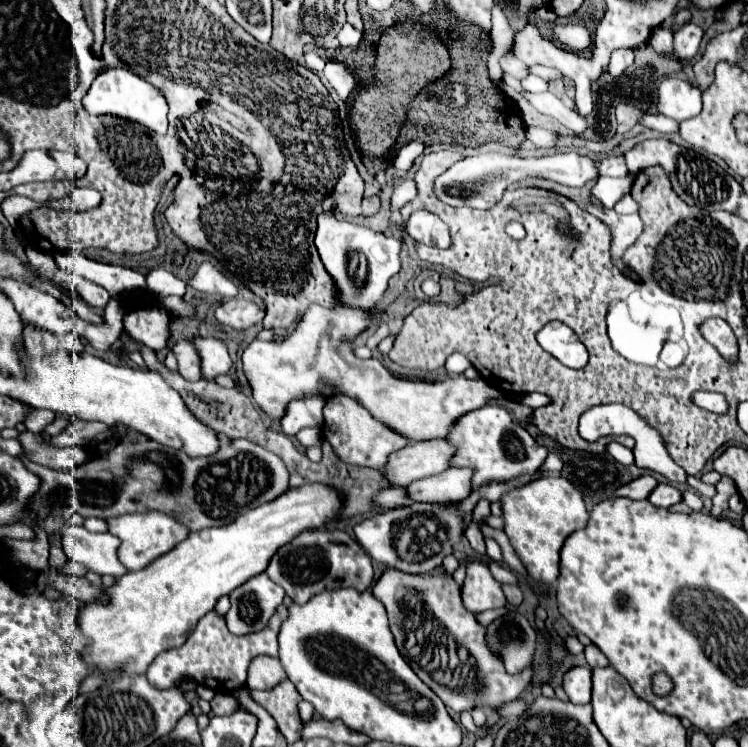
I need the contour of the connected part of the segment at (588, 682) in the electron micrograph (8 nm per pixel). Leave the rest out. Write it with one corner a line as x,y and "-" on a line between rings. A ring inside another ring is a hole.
572,667
564,673
562,687
572,703
590,703
590,691
592,691
592,669
590,667

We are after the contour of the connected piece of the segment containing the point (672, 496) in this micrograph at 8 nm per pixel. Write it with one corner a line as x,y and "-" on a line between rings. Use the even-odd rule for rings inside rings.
660,483
648,497
650,503
654,505
660,505
660,507
670,507
670,505
676,505
682,501
682,491
672,487
670,483

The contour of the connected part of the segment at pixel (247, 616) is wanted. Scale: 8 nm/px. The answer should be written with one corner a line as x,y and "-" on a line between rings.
266,573
250,577
244,585
230,593
230,611
226,625
234,635
260,631
284,601
284,589
276,585

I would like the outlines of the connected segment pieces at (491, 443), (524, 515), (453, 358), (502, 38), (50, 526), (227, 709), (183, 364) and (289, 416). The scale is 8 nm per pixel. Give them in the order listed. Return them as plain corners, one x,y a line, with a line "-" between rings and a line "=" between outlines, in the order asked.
486,405
476,411
458,417
452,425
452,431
446,435
446,441
456,445
456,457
452,457
452,467
472,467
472,491
480,489
484,481
488,483
508,483
522,475
534,475
544,463
548,451
538,445
534,437
518,425
510,413
500,405
=
542,475
502,495
502,511
506,523
504,531
528,575
540,583
554,585
558,579
562,543
570,533
574,533
576,529
584,529
584,525
588,523
582,493
566,477
=
456,353
456,355
450,355
450,357
448,357
448,361
446,361
444,367
446,367
446,371
448,371
450,375
460,375
464,369
470,367
470,361
468,361
464,355
=
494,5
491,13
492,27
490,30
490,41
492,41
492,49
488,53
488,69
492,83
504,96
500,88
500,59
504,53
508,53
514,45
514,29
508,25
506,15
502,13
502,9
498,5
=
50,517
44,521
44,529
48,533
62,533
62,547
68,559
84,565
92,573
122,577
128,573
120,559
116,557
116,547
120,547
120,539
112,533
90,533
84,527
64,527
64,521
58,517
=
216,693
210,705
214,715
230,715
236,711
236,699
230,693
=
178,341
178,373
186,379
186,381
198,381
200,375
200,361
198,355
192,347
192,343
186,341
=
314,395
302,401
292,401
286,409
286,415
282,417
280,425
286,435
296,435
304,427
316,427
324,423
322,417
322,407
324,407
324,397

